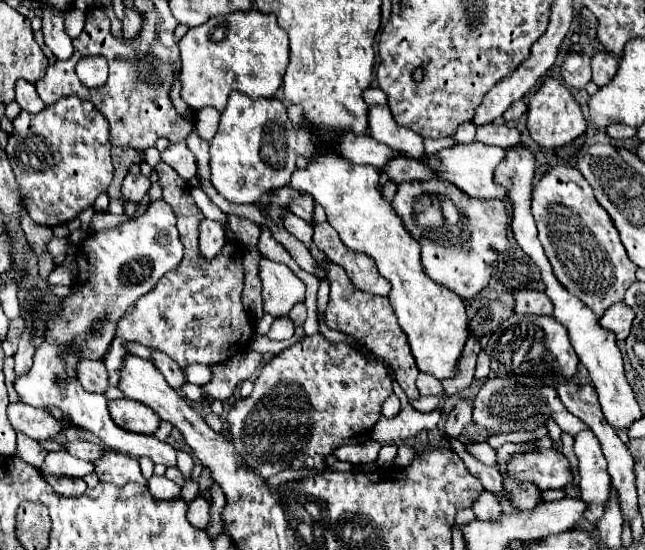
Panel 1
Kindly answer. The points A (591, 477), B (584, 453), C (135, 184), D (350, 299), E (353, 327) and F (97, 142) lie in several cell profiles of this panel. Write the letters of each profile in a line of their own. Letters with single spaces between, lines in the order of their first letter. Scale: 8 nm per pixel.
A B
C
D E
F

